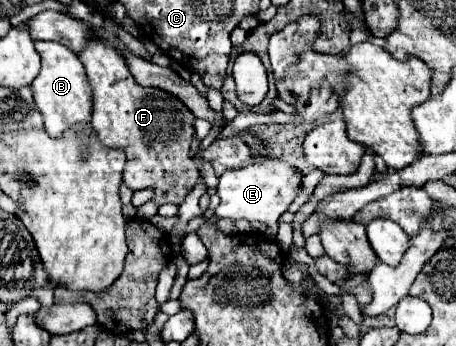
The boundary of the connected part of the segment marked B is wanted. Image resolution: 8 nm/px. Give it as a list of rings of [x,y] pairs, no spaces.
[[[35,41],[35,49],[41,55],[41,73],[35,77],[31,83],[31,89],[35,93],[35,103],[39,111],[43,113],[45,119],[45,131],[59,139],[67,129],[73,125],[91,125],[91,87],[87,81],[87,73],[83,69],[83,63],[79,57],[63,47],[61,43],[51,43],[51,41]]]

